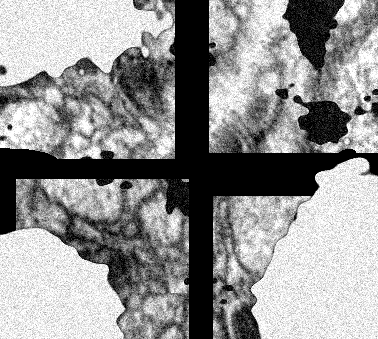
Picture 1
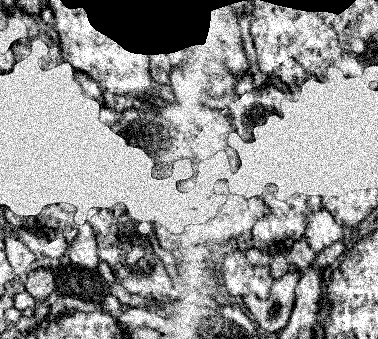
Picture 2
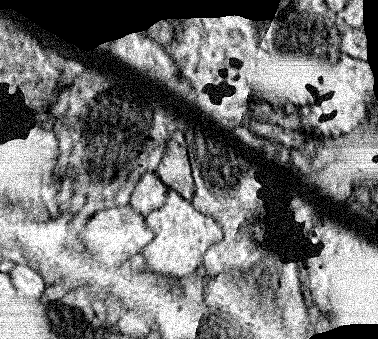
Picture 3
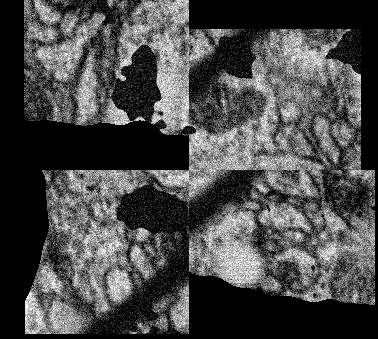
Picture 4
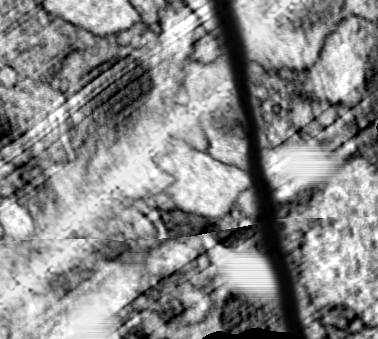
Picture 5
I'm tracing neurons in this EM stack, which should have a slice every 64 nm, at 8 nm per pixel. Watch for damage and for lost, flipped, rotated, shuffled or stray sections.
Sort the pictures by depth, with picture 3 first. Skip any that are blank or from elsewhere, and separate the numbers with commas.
3, 5, 4, 2, 1

